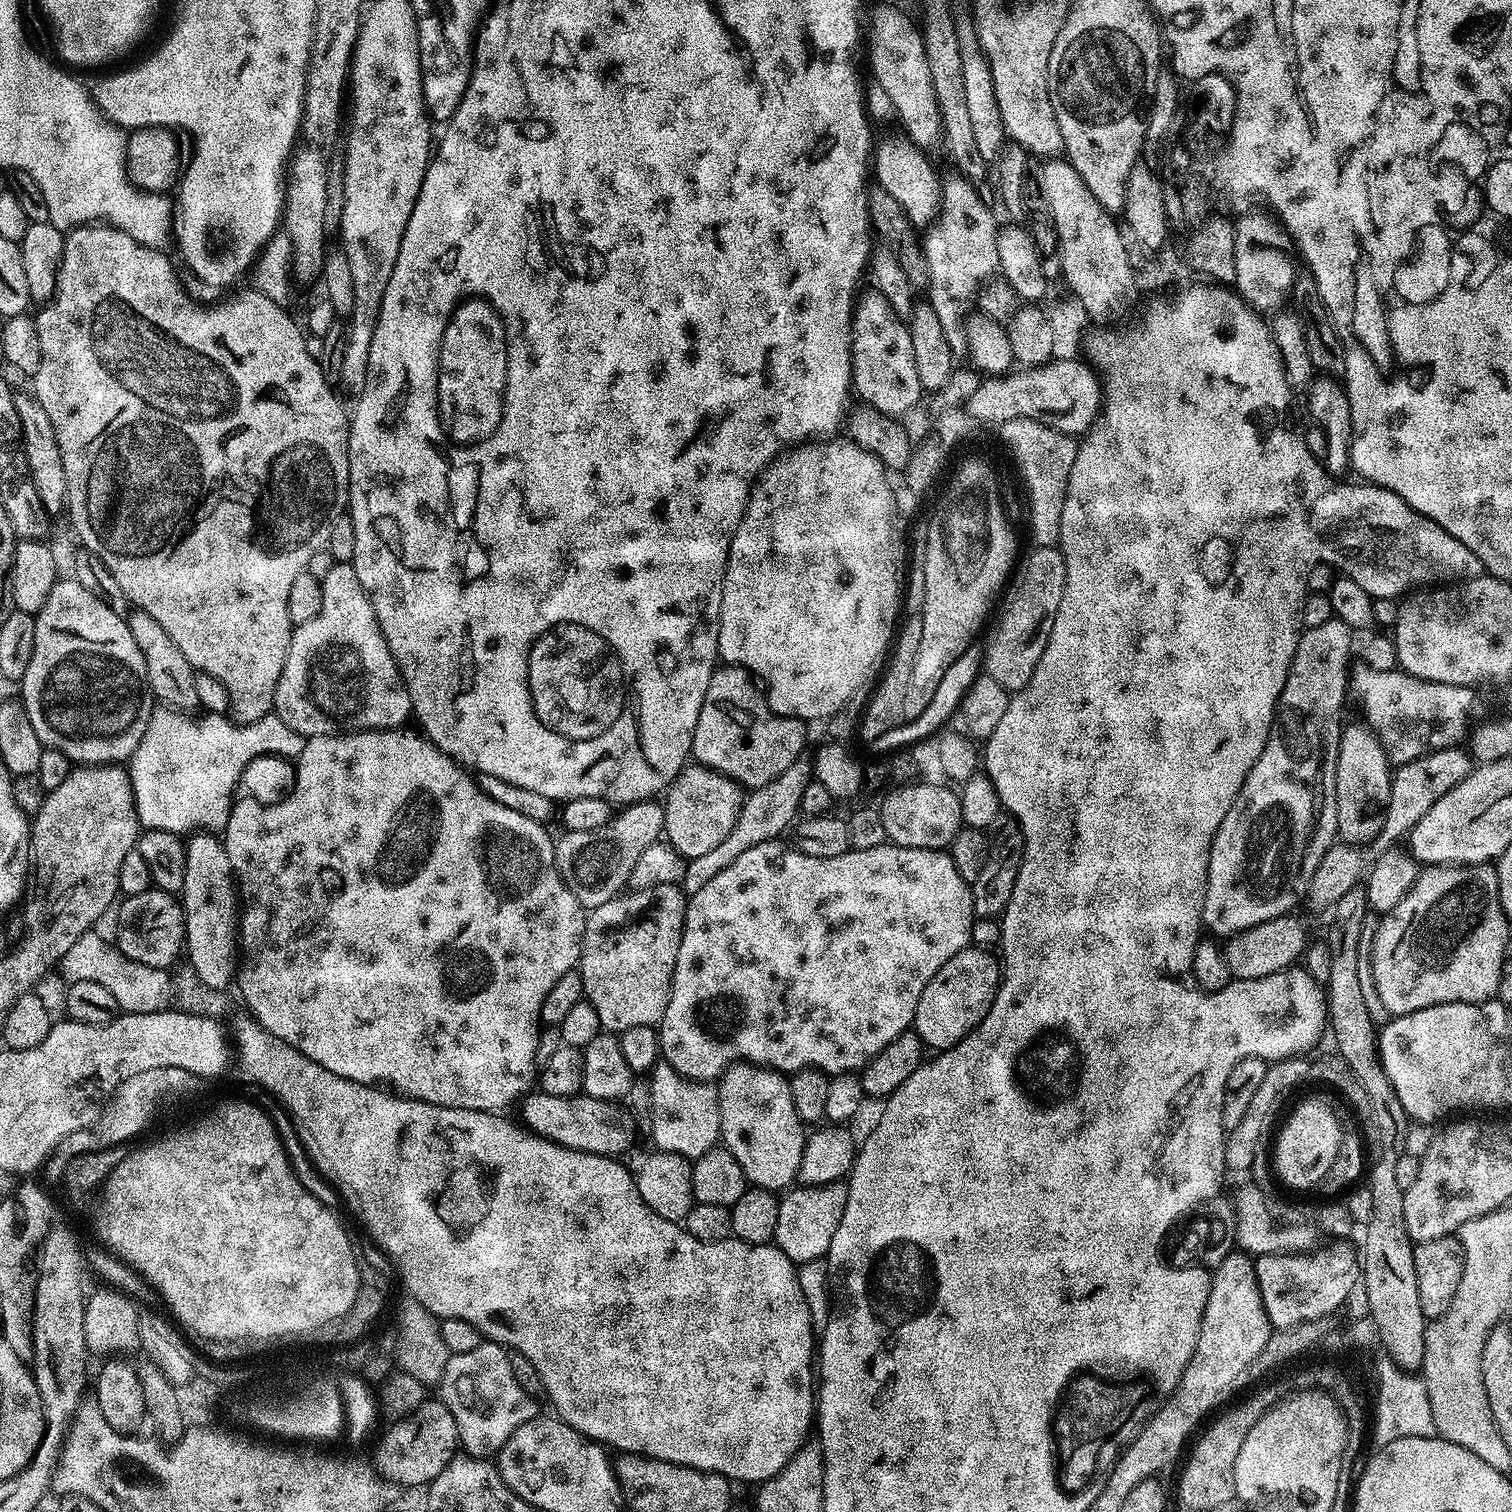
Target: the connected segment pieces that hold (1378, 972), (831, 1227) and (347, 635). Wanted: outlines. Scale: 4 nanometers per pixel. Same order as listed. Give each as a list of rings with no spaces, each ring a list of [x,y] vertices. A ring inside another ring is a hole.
[[[1491,863],[1486,864],[1434,864],[1425,867],[1420,877],[1410,886],[1406,898],[1394,906],[1394,910],[1383,913],[1380,925],[1376,931],[1376,937],[1372,943],[1372,973],[1374,974],[1374,986],[1378,986],[1378,998],[1382,998],[1382,1006],[1393,1016],[1404,1016],[1414,1011],[1424,1010],[1430,1006],[1438,1006],[1442,1003],[1470,1003],[1484,1004],[1493,999],[1500,988],[1500,980],[1504,976],[1502,970],[1502,958],[1506,950],[1506,942],[1510,939],[1510,922],[1502,910],[1502,902],[1498,898],[1498,874]]]
[[[834,1180],[829,1184],[796,1186],[785,1191],[779,1197],[778,1230],[774,1241],[776,1247],[797,1266],[827,1257],[834,1230],[838,1230],[838,1222],[842,1222],[847,1197],[848,1186],[844,1180]]]
[[[337,562],[320,582],[322,586],[322,610],[310,618],[310,622],[295,625],[290,638],[290,650],[286,654],[286,666],[282,666],[282,678],[278,678],[276,687],[275,715],[298,730],[305,738],[310,736],[331,736],[339,724],[355,726],[360,730],[370,728],[398,728],[407,725],[412,716],[410,694],[404,689],[404,680],[400,677],[394,654],[386,646],[386,638],[378,626],[374,606],[358,582],[351,563]]]

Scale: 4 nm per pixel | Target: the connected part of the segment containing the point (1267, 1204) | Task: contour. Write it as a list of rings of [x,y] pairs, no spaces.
[[[1244,1184],[1237,1190],[1234,1240],[1243,1251],[1253,1257],[1309,1251],[1317,1243],[1315,1235],[1317,1233],[1314,1231],[1313,1221],[1309,1217],[1307,1220],[1298,1209],[1291,1208],[1288,1204],[1275,1204],[1262,1189],[1255,1188],[1252,1184]]]

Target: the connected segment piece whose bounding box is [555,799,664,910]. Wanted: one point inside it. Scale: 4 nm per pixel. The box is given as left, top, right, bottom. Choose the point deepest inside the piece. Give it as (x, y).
(594, 865)

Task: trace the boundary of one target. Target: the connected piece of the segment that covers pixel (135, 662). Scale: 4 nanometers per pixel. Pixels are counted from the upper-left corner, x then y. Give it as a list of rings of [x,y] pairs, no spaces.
[[[75,578],[57,579],[54,590],[50,590],[50,598],[46,598],[46,606],[42,606],[40,612],[35,613],[36,625],[34,626],[34,654],[30,654],[30,666],[26,666],[24,679],[19,681],[19,695],[26,714],[30,718],[30,726],[38,734],[41,744],[45,748],[57,748],[69,756],[77,765],[87,766],[90,764],[115,764],[127,761],[142,742],[142,734],[146,734],[146,726],[150,722],[154,711],[154,697],[152,687],[148,685],[146,674],[146,662],[142,658],[142,650],[138,650],[138,642],[134,642],[134,634],[130,634],[130,626],[127,619],[121,613],[115,612],[107,600],[96,595],[91,588],[82,586]]]

